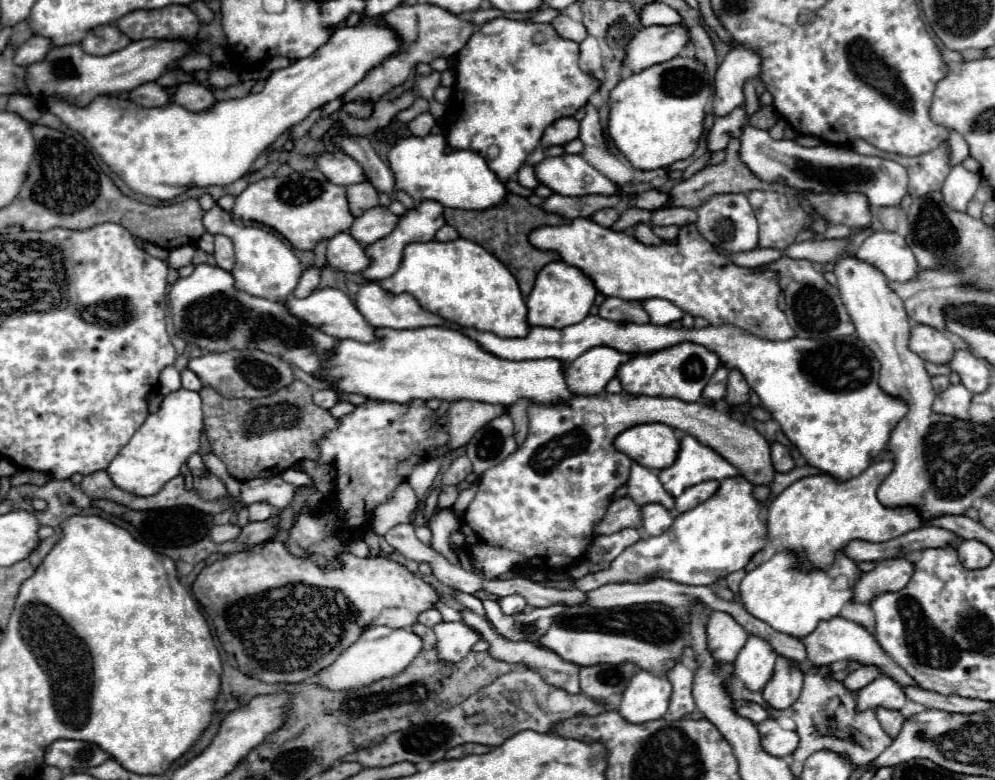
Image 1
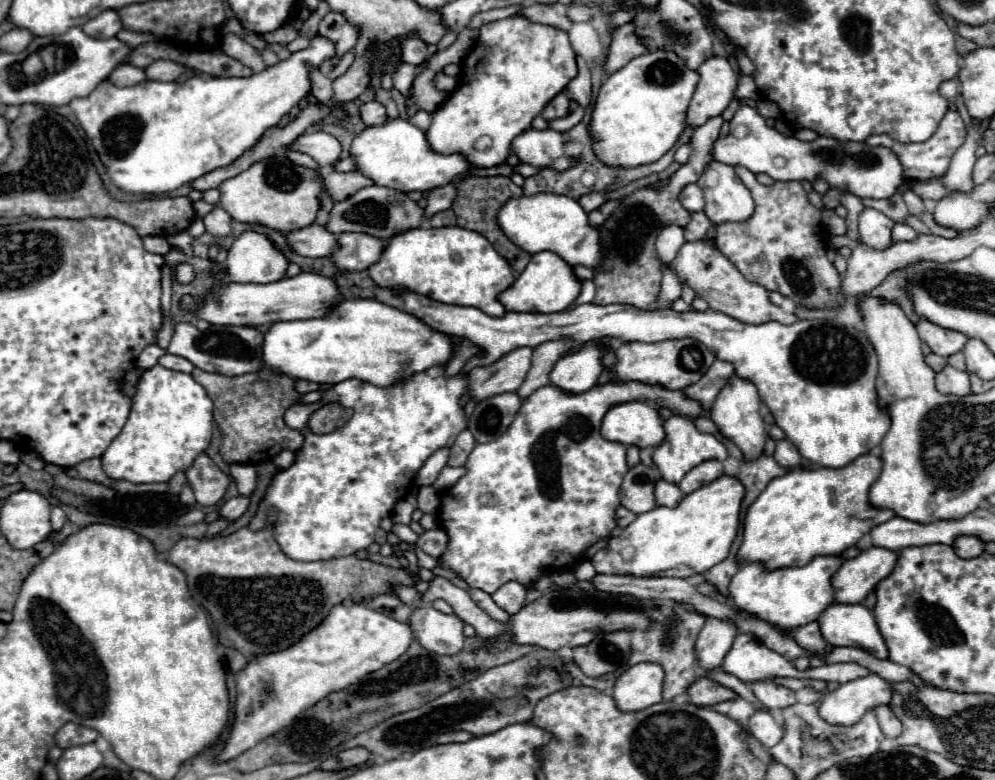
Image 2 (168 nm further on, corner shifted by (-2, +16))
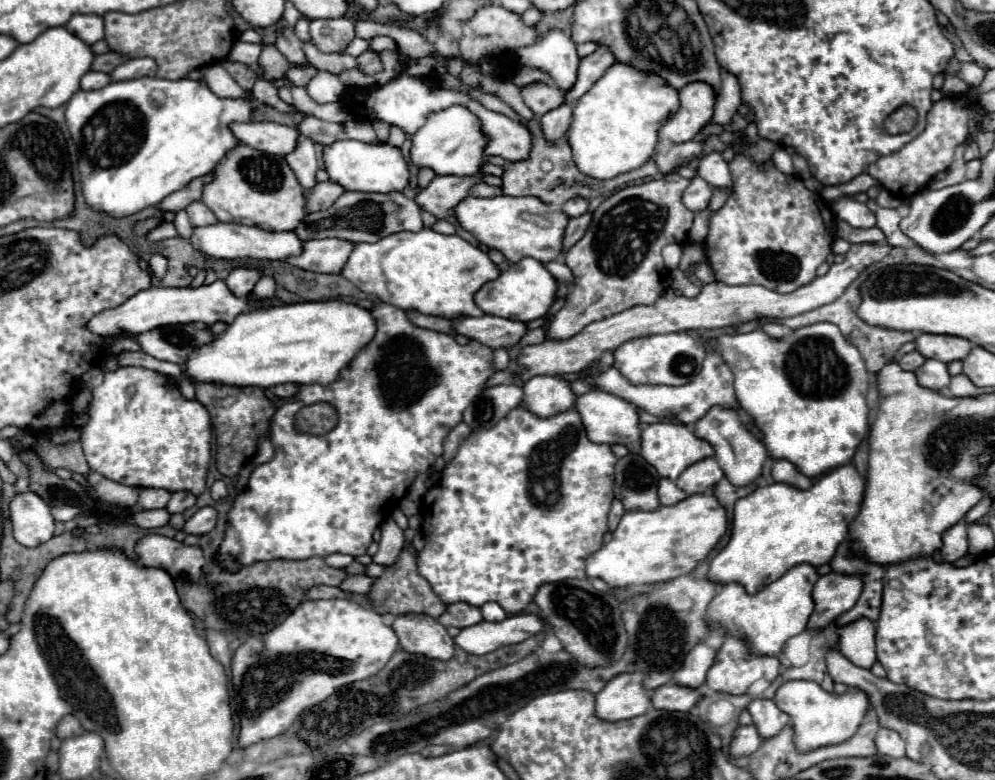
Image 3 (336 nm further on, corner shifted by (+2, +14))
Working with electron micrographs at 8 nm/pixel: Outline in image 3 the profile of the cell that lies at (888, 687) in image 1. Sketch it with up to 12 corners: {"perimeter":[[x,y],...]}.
{"perimeter":[[792,680],[774,696],[800,752],[856,734],[870,696]]}

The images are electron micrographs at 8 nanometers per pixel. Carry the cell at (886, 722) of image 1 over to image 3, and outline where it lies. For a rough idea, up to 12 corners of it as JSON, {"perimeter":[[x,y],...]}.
{"perimeter":[[880,728],[876,746],[880,754],[904,756],[904,742],[898,732]]}

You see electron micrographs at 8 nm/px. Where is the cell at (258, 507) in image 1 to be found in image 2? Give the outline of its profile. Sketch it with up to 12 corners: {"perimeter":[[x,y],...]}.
{"perimeter":[[238,496],[222,504],[218,514],[236,520],[246,512],[248,498]]}

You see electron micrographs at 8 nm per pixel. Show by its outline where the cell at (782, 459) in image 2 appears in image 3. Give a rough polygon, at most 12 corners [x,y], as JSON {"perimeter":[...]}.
{"perimeter":[[774,460],[772,478],[796,488],[810,488],[804,476],[792,462]]}

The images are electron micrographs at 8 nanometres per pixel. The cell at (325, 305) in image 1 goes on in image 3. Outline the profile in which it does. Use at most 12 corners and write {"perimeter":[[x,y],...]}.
{"perimeter":[[224,280],[148,288],[88,322],[94,334],[234,322],[276,298],[230,294]]}

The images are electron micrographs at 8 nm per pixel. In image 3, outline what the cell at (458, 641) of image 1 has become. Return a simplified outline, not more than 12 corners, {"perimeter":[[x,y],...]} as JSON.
{"perimeter":[[428,614],[392,620],[402,650],[450,660],[454,640]]}

